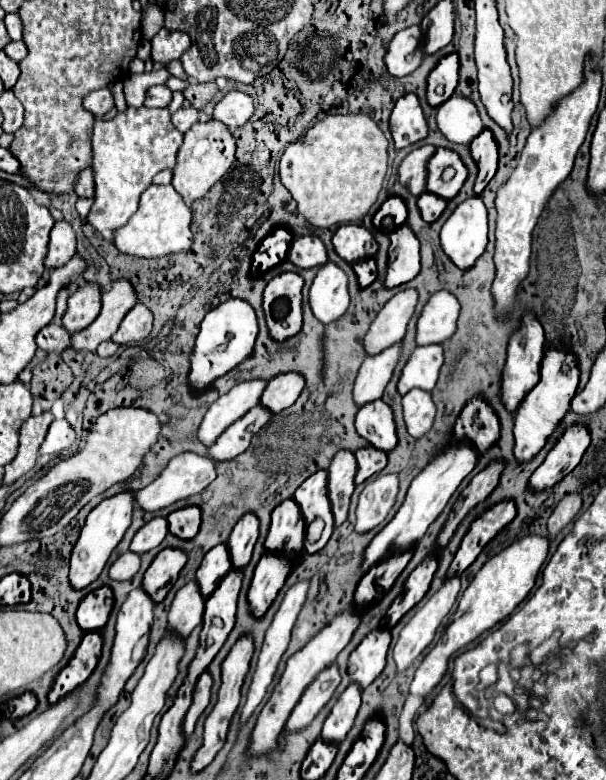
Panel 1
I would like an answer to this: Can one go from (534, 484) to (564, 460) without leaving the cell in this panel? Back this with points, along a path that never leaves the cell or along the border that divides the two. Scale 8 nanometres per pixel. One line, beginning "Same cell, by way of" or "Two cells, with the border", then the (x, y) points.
Same cell, by way of (549, 472)

